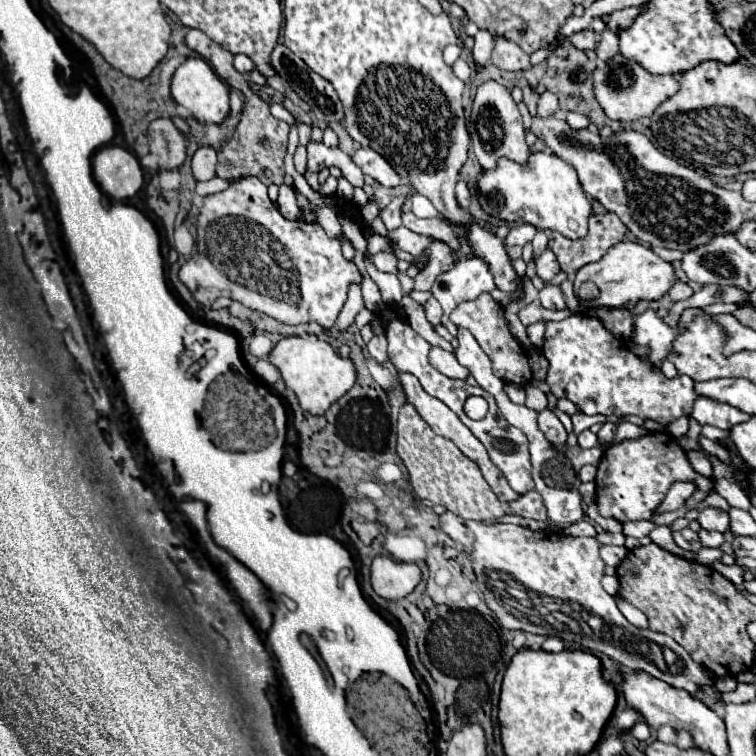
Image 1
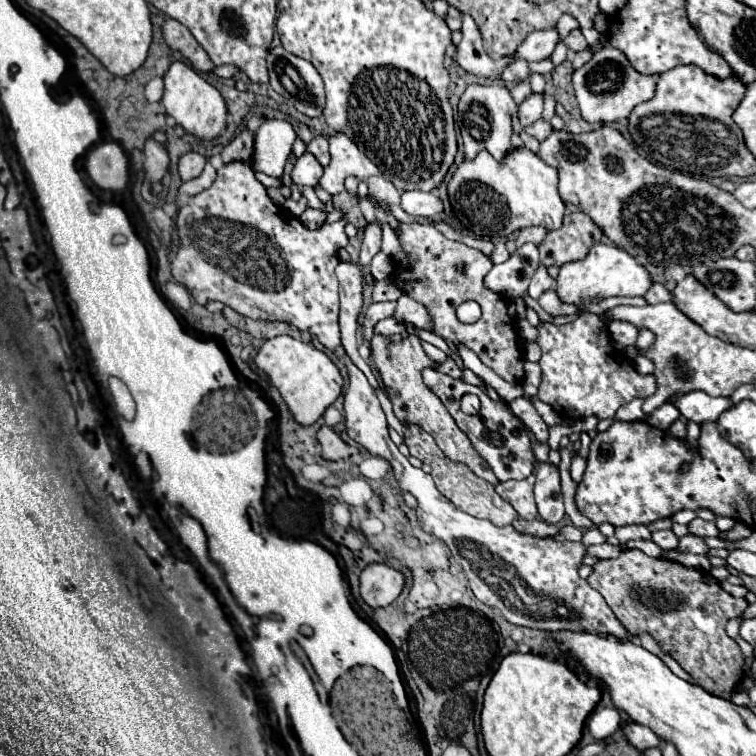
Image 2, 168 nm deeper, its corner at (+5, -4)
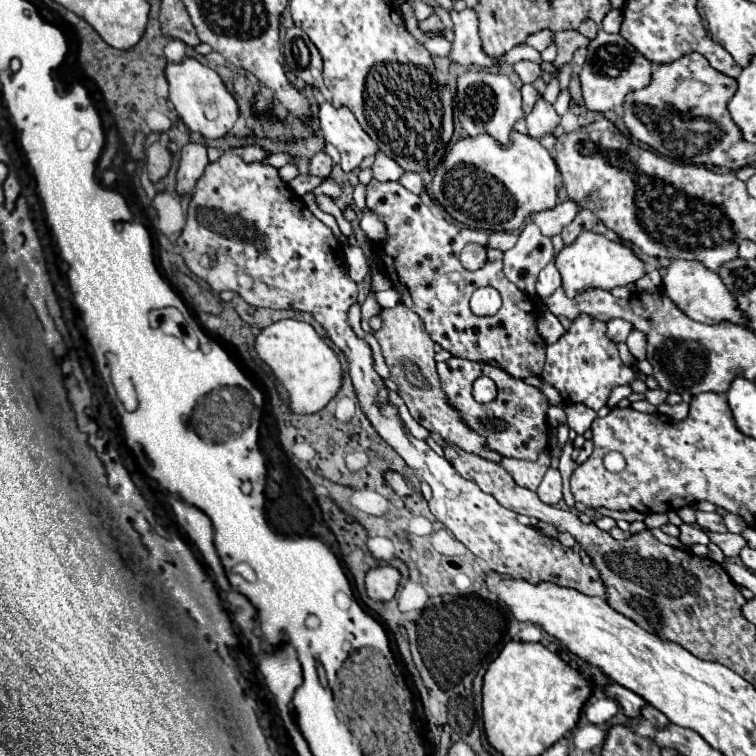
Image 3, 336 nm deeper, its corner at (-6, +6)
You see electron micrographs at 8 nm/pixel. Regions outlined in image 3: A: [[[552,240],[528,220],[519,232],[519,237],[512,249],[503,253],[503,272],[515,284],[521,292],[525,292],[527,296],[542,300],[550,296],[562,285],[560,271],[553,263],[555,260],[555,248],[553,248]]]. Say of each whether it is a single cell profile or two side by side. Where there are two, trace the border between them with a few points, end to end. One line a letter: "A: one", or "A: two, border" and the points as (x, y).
A: two, border (552, 262), (550, 261), (537, 276), (535, 284), (536, 296)

